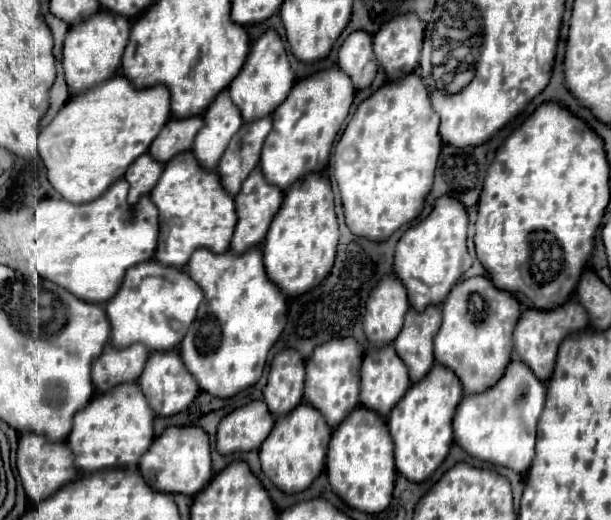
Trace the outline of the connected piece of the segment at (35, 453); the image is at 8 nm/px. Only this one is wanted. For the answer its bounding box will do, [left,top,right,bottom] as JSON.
[16,432,78,502]

